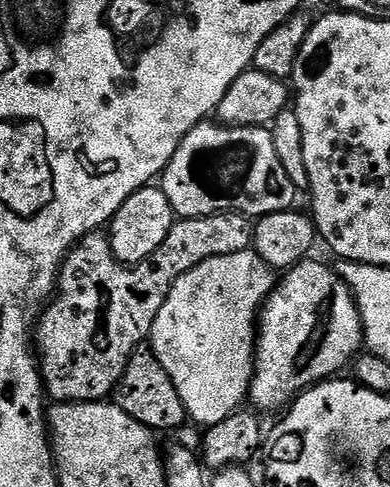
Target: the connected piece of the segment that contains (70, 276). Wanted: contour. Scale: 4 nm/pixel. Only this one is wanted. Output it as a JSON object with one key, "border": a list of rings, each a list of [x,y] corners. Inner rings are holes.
{"border":[[[220,212],[219,214],[200,216],[199,218],[191,218],[190,220],[184,218],[178,219],[174,223],[173,229],[167,234],[167,238],[163,238],[163,246],[159,246],[159,250],[155,250],[155,254],[151,254],[143,262],[132,266],[118,262],[109,245],[109,237],[104,231],[98,230],[89,233],[88,236],[84,236],[80,244],[65,257],[61,265],[61,270],[57,274],[55,295],[52,297],[48,307],[42,311],[35,325],[35,360],[39,365],[41,382],[48,399],[62,404],[82,404],[83,402],[105,400],[106,398],[112,397],[117,383],[120,382],[127,370],[129,360],[132,358],[133,353],[150,339],[155,318],[159,314],[159,310],[163,310],[163,302],[167,302],[167,294],[171,294],[173,283],[179,278],[183,278],[183,274],[187,274],[187,270],[195,270],[195,266],[207,262],[207,258],[223,258],[223,254],[239,254],[240,252],[250,251],[253,242],[253,225],[254,221],[250,217],[239,214],[238,212]]]}

